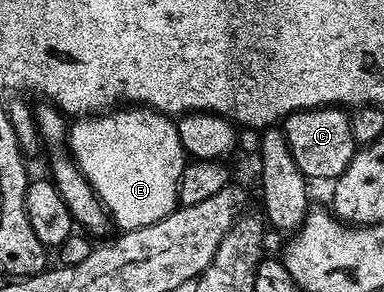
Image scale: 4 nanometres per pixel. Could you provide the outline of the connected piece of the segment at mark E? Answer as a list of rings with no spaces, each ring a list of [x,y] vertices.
[[[128,105],[123,109],[112,109],[107,113],[80,117],[71,124],[70,147],[71,143],[71,154],[79,165],[80,172],[90,181],[111,222],[115,226],[117,223],[121,232],[154,225],[154,221],[162,221],[162,217],[176,210],[176,190],[186,166],[186,156],[176,132],[176,124],[169,116],[161,115],[151,107]]]

